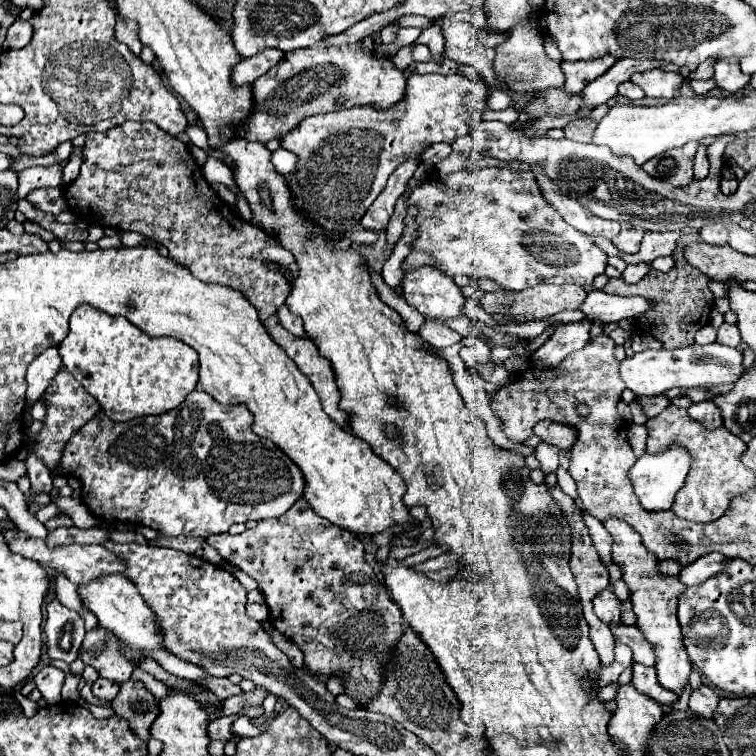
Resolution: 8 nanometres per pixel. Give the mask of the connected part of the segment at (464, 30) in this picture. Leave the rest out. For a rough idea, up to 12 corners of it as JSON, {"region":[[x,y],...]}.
{"region":[[444,20],[446,54],[474,66],[488,86],[494,50],[472,36],[468,22]]}

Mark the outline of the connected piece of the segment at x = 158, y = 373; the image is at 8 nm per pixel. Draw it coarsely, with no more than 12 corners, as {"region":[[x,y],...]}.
{"region":[[88,304],[58,348],[114,422],[174,410],[198,356]]}

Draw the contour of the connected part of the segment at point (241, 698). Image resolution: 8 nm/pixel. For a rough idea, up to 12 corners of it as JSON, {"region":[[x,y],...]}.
{"region":[[266,690],[230,696],[218,708],[222,716],[236,716],[248,706],[260,706]]}

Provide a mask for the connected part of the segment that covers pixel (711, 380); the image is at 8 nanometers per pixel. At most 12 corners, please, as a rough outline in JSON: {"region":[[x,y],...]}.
{"region":[[722,344],[644,350],[620,362],[636,396],[732,384],[742,352]]}

